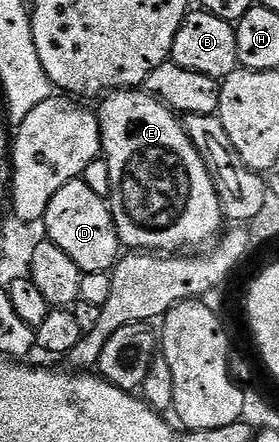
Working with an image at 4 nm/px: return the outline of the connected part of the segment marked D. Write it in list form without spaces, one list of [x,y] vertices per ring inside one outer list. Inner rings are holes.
[[[84,179],[70,180],[51,202],[45,211],[43,227],[48,243],[59,246],[75,266],[79,266],[82,274],[86,272],[112,273],[123,252],[123,245],[119,234],[115,230],[113,215],[109,209],[106,197],[95,194],[91,186],[85,184]]]

